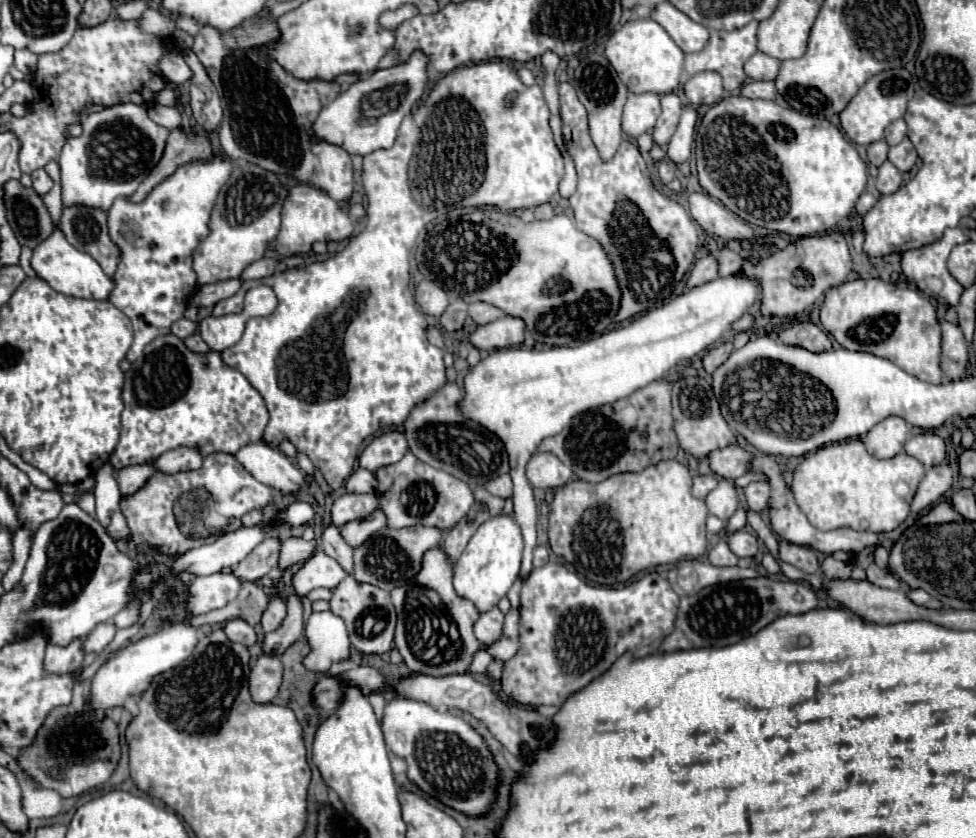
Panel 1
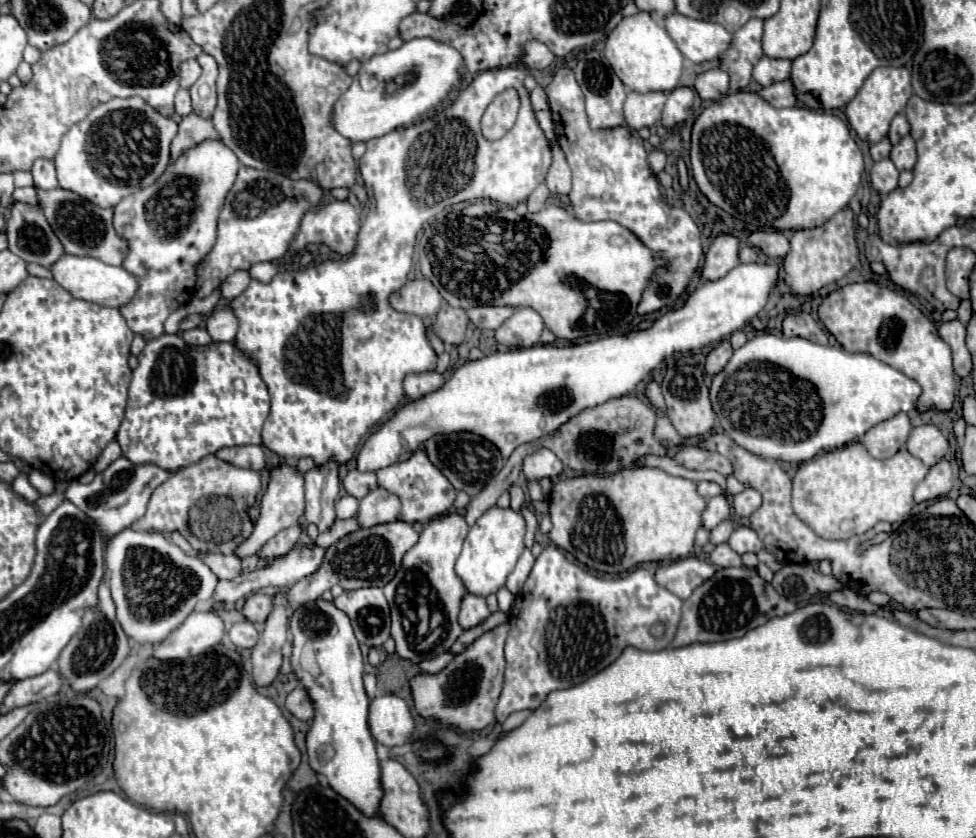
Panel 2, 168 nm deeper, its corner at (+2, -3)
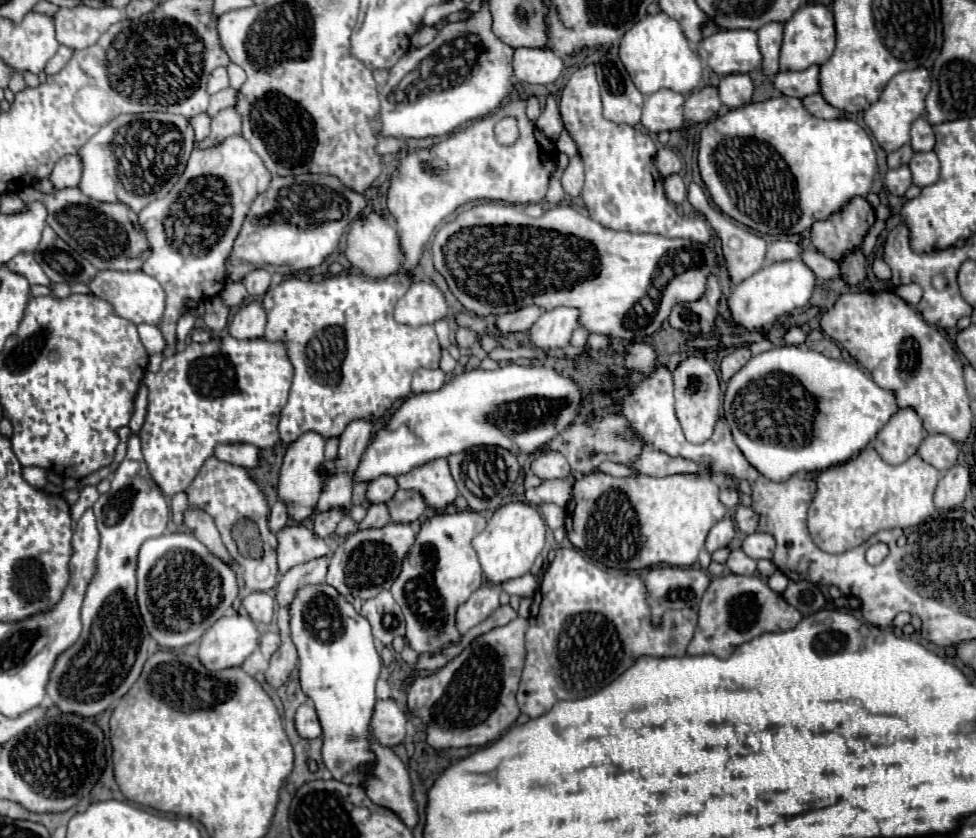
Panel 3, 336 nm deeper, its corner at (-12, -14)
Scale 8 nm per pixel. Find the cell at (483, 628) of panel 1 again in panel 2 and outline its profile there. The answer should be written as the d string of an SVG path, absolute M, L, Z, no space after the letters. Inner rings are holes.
M466 593L460 603L458 623L462 625L462 629L470 629L472 625L478 625L480 621L484 621L484 617L488 617L488 613L490 613L490 609L482 595Z

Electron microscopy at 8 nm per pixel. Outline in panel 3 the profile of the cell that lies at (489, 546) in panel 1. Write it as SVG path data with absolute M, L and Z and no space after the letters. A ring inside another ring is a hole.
M510 502L494 512L486 530L474 540L474 550L478 554L482 572L492 586L500 586L512 578L520 578L530 572L536 556L544 548L546 524L540 512L524 502Z

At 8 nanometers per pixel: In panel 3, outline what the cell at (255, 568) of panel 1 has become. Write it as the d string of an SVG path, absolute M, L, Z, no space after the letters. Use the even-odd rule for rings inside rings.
M330 510L330 512L324 512L324 514L316 514L316 518L314 518L316 536L322 536L322 538L330 536L334 532L336 524L342 520L342 516L344 514L340 510Z

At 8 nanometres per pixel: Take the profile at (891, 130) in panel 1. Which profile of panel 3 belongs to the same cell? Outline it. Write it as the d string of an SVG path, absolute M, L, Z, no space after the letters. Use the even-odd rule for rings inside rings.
M924 118L914 120L914 124L910 128L910 146L914 152L928 152L934 148L932 126Z

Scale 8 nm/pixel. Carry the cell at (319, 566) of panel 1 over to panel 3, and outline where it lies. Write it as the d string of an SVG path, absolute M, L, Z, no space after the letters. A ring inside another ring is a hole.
M300 524L282 528L276 536L278 536L280 574L286 574L290 568L294 568L298 564L332 554L322 538L314 536L314 532L310 528L300 526Z

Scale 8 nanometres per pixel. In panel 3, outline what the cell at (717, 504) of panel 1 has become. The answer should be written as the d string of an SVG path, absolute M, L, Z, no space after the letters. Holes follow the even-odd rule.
M724 516L716 526L712 526L712 530L708 532L708 538L706 538L706 550L708 552L714 552L718 548L724 548L732 542L734 538L734 532L736 532L736 524L732 520L732 516Z

